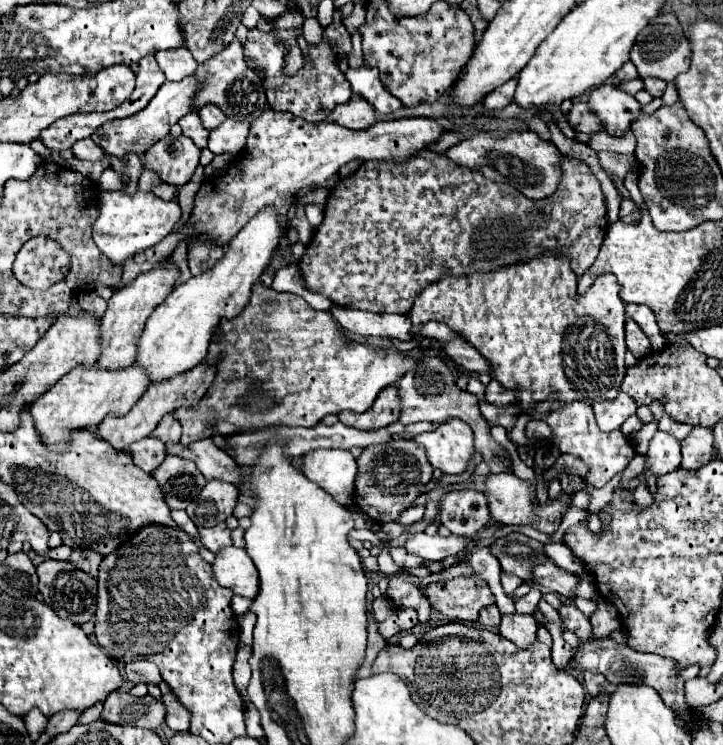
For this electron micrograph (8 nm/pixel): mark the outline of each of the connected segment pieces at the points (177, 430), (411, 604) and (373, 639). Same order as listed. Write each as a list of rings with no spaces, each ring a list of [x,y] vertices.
[[[170,412],[168,416],[164,416],[164,420],[160,420],[160,424],[156,426],[156,430],[152,432],[152,436],[160,438],[164,442],[178,442],[180,434],[182,434],[182,426],[174,418],[174,412]]]
[[[392,574],[386,596],[394,602],[396,608],[414,608],[420,622],[430,618],[430,602],[408,574]]]
[[[370,603],[367,606],[367,648],[366,648],[366,658],[364,658],[364,662],[362,662],[362,666],[360,666],[360,670],[358,670],[358,676],[362,678],[362,676],[371,676],[372,672],[370,672],[370,666],[372,666],[372,662],[374,662],[374,658],[378,656],[378,652],[388,644],[388,640],[384,638],[384,636],[380,636],[378,634],[378,622],[374,622],[372,620],[372,613]]]

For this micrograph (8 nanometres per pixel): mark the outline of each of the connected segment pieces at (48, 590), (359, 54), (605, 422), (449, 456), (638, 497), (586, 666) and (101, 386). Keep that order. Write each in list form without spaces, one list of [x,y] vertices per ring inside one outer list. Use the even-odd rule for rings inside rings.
[[[44,560],[38,568],[38,578],[40,578],[40,594],[44,596],[44,602],[60,616],[66,620],[72,620],[74,624],[84,624],[94,618],[96,612],[96,578],[88,576],[86,572],[80,572],[72,562],[64,560]]]
[[[356,30],[351,36],[352,50],[350,54],[347,55],[347,60],[349,66],[352,68],[358,68],[363,62],[363,52],[362,52],[362,36],[360,32]]]
[[[622,390],[618,392],[618,396],[614,400],[604,400],[604,402],[594,404],[598,428],[604,432],[612,432],[612,430],[620,428],[624,424],[624,420],[634,412],[636,412],[636,402]]]
[[[446,420],[436,430],[414,436],[412,440],[426,450],[432,468],[442,470],[442,474],[464,472],[474,454],[472,430],[460,420]]]
[[[641,483],[635,490],[634,490],[634,502],[640,504],[640,506],[644,506],[647,508],[652,504],[654,501],[649,488],[646,487],[643,483]]]
[[[602,638],[602,640],[588,640],[582,642],[582,646],[574,652],[572,656],[572,666],[580,672],[596,672],[596,674],[604,674],[612,684],[622,684],[626,682],[642,682],[648,684],[652,688],[656,688],[656,692],[660,694],[660,698],[664,700],[664,704],[668,704],[670,708],[680,708],[680,712],[688,718],[688,722],[692,722],[692,714],[690,708],[684,700],[684,682],[676,680],[676,670],[672,660],[656,656],[656,654],[644,654],[644,652],[636,652],[626,644],[618,644],[610,638]]]
[[[82,364],[60,378],[48,392],[44,392],[30,408],[36,422],[36,428],[42,440],[62,452],[66,446],[64,442],[70,436],[70,430],[90,428],[102,422],[106,414],[126,414],[136,400],[148,388],[148,372],[140,368],[140,364],[132,364],[128,368],[104,370],[104,368],[84,368]]]

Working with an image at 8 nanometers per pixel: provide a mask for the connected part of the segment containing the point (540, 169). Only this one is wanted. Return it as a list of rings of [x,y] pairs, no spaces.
[[[478,132],[470,140],[462,140],[460,144],[452,146],[446,156],[460,164],[462,168],[470,168],[480,172],[484,178],[510,184],[528,198],[544,198],[550,196],[560,180],[560,152],[552,142],[540,140],[534,132],[508,132],[506,136],[498,136],[494,132]]]

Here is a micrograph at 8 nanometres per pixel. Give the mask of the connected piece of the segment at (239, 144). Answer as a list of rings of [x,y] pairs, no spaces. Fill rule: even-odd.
[[[226,118],[220,128],[210,130],[210,138],[208,138],[208,148],[214,154],[224,154],[224,152],[238,152],[244,148],[246,144],[246,136],[248,136],[248,122],[238,122],[232,118]]]

